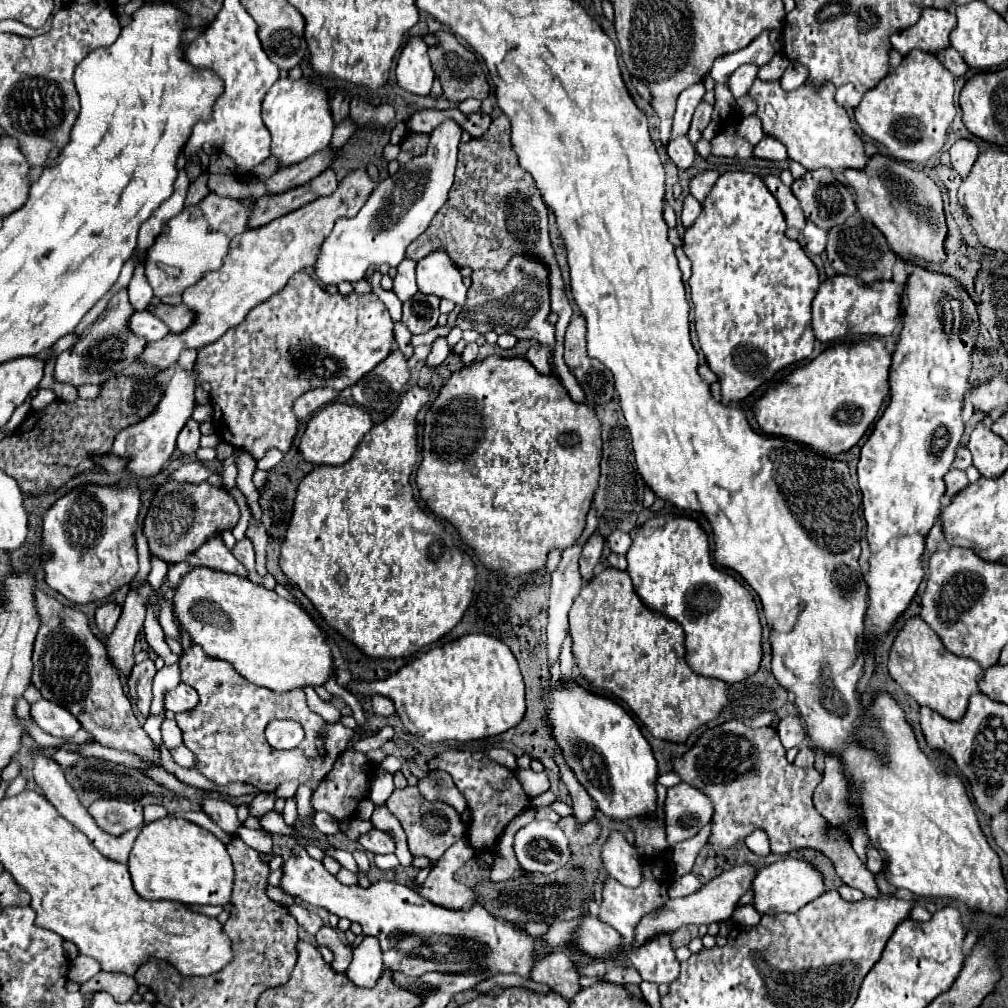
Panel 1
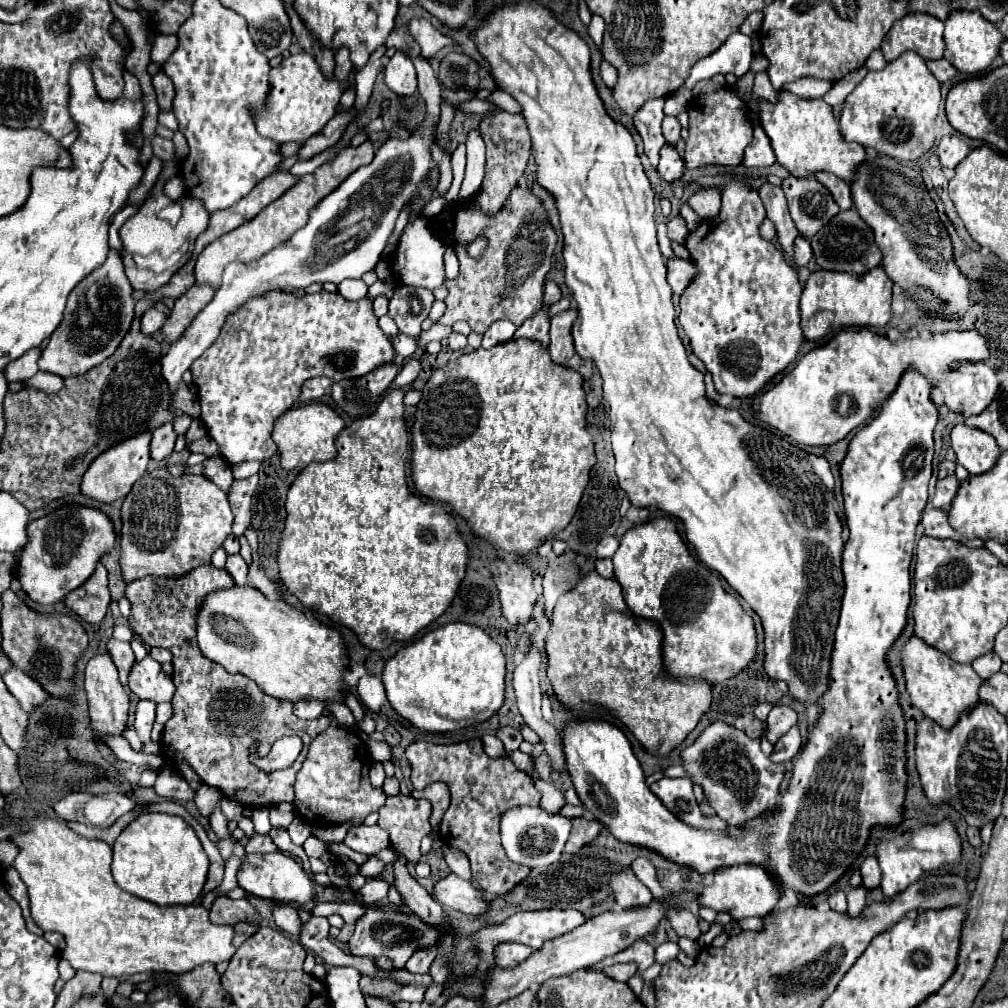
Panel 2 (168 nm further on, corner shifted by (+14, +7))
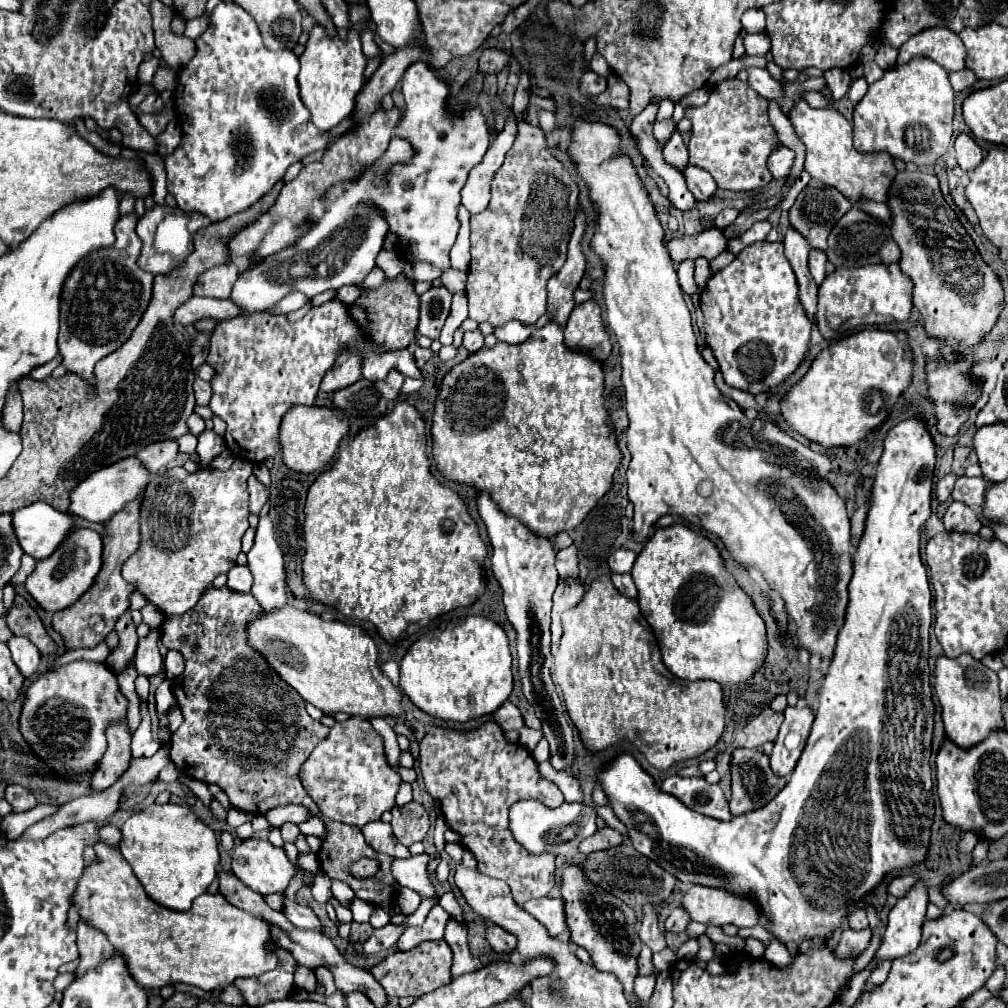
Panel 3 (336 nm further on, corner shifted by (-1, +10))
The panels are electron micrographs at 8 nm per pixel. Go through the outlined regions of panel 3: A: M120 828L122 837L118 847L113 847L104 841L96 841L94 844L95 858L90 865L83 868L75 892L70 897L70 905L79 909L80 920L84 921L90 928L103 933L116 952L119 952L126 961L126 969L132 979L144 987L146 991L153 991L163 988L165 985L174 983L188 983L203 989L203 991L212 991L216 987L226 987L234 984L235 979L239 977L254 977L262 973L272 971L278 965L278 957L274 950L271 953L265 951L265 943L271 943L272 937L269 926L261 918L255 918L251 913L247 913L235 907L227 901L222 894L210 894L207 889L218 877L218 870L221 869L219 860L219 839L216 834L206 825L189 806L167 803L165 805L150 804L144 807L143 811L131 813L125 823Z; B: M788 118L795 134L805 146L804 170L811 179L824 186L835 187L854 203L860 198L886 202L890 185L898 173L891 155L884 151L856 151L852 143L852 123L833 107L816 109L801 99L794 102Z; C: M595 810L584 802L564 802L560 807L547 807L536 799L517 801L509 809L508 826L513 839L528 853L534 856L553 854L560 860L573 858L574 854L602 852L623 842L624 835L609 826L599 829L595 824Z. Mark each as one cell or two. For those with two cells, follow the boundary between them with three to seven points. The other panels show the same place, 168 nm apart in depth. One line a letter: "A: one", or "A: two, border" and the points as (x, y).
A: two, border (118, 846), (143, 890), (163, 906), (187, 910), (197, 897), (207, 893)
B: one
C: two, border (597, 827), (592, 834), (587, 836), (578, 845), (577, 851), (579, 854)

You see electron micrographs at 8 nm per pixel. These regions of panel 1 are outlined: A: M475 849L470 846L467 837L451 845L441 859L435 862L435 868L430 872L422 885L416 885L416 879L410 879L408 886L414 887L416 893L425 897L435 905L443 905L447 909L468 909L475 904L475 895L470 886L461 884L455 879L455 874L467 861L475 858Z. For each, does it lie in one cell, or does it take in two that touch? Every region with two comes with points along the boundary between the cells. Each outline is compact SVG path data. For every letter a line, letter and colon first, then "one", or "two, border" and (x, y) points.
A: one

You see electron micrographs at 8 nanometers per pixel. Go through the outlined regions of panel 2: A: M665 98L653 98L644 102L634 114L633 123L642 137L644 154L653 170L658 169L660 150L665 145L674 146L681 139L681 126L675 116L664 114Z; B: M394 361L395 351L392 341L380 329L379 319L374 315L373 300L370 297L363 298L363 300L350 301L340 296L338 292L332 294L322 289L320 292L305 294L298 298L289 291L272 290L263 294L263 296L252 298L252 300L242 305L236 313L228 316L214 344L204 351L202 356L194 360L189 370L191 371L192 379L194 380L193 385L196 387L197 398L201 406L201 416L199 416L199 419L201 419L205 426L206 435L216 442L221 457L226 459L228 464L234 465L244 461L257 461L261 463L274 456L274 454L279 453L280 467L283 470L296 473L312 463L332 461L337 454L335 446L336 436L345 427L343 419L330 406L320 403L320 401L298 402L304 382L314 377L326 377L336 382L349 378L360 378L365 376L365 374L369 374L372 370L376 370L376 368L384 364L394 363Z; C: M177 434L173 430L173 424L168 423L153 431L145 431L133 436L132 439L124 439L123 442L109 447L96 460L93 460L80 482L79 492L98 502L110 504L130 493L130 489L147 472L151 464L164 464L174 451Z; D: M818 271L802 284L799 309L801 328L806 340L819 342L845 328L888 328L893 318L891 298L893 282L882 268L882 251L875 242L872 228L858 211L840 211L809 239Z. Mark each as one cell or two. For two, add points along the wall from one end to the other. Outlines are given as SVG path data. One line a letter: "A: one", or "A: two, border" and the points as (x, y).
A: two, border (664, 115), (660, 126), (665, 144)
B: two, border (297, 402), (273, 422), (270, 436), (275, 443), (277, 452)
C: two, border (152, 431), (148, 449), (148, 457), (152, 463)
D: two, border (881, 265), (862, 273), (820, 269)

